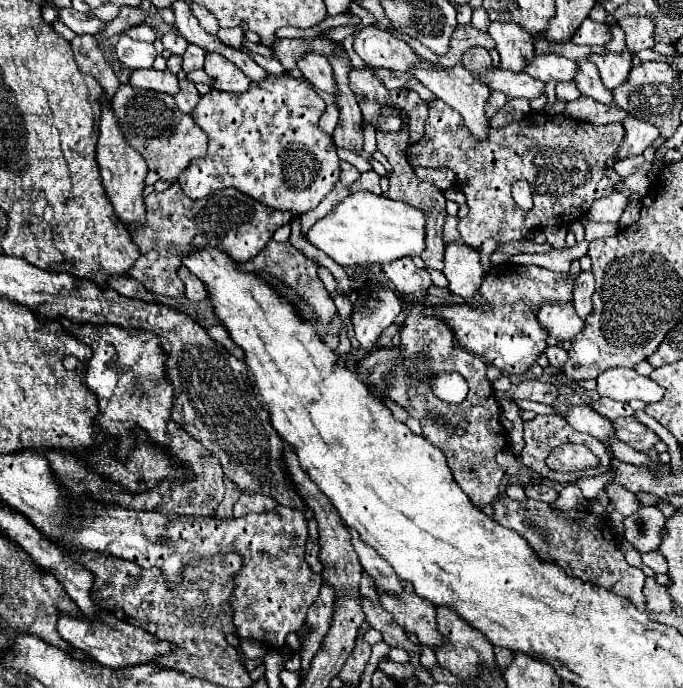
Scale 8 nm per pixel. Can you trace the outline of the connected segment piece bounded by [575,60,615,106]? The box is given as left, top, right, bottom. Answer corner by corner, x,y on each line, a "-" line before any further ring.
589,60
579,62
579,72
577,72
575,82
577,82
577,88
583,96
593,98
593,100
607,104
607,106
615,106
615,98
613,98
611,90
605,88
605,84
599,76
599,70
597,70
597,66
593,66
593,62
589,62

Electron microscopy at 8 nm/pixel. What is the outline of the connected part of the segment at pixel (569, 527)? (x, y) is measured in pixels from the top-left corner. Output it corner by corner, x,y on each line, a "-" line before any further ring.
507,496
497,498
493,508
495,508
493,518
501,526
519,532
529,542
529,546
537,552
539,558
559,564
573,578
605,586
607,590
631,600
635,606
645,604
645,596
643,596
645,574
639,568
631,568
625,562
625,556
617,548
605,518
597,518
587,510
563,512
563,510
549,508
549,504
545,502
537,502
537,500
517,502

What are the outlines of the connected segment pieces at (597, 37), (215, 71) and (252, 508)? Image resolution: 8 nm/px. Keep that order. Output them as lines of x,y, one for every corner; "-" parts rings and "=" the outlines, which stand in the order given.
587,18
577,34
573,36
573,42
575,44
581,44
581,46
595,46
595,44
607,44
611,42
611,30
605,22
595,22
591,18
=
209,54
205,58
205,72
215,80
217,90
223,92
245,92
249,88
249,78
225,56
221,54
=
241,494
241,498
235,502
235,510
233,516
245,516
251,512
273,512
277,508
277,502
273,502
273,498
265,498
263,494

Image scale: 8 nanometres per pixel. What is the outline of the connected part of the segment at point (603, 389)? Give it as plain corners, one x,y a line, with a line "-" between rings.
609,368
597,378
597,392
599,396
607,396
611,400
643,400
643,402
657,402
663,398
665,388
637,374
633,368

